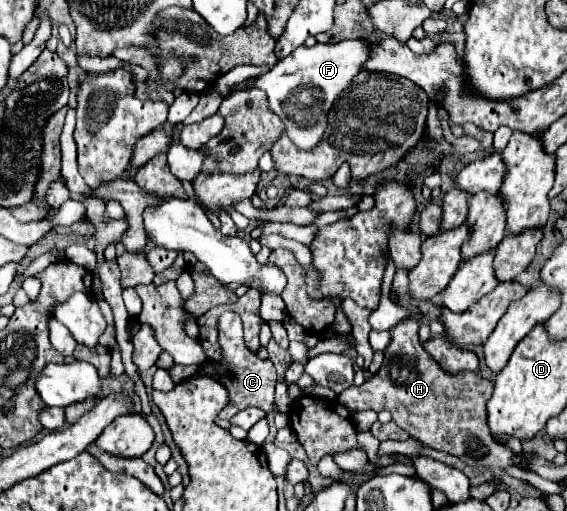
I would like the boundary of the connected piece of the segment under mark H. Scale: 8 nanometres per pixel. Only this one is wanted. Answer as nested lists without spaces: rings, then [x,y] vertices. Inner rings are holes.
[[[397,269],[393,289],[399,295],[399,303],[407,309],[413,309],[417,317],[401,321],[397,327],[391,329],[391,343],[385,349],[383,367],[361,387],[349,387],[347,391],[343,391],[339,395],[339,403],[343,403],[349,411],[387,409],[393,415],[393,421],[413,439],[431,449],[451,453],[469,467],[513,467],[515,453],[509,447],[495,443],[487,429],[485,405],[493,393],[493,383],[473,371],[447,375],[447,371],[443,371],[419,343],[417,319],[421,317],[421,313],[411,305],[413,301],[407,295],[407,269]]]

